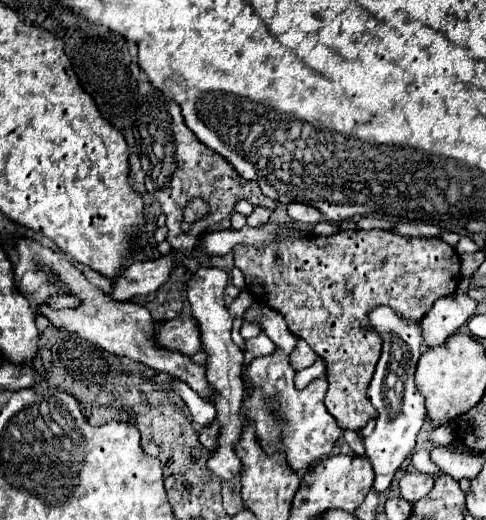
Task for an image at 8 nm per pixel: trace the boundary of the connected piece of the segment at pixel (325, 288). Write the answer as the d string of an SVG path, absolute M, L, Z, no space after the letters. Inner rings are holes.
M342 230L342 232L336 232L332 236L314 236L314 238L290 238L290 240L274 240L274 244L264 244L262 248L254 248L254 246L242 246L238 244L238 248L232 250L234 252L234 264L242 270L244 278L246 278L246 290L254 296L256 302L260 304L266 304L274 310L278 310L290 332L302 340L308 342L308 346L326 362L326 380L328 380L328 392L326 392L326 408L328 412L336 418L338 426L342 430L354 430L354 432L360 432L368 420L376 418L376 408L366 400L364 392L368 388L374 374L375 366L378 362L378 356L380 356L380 348L382 348L382 340L380 336L370 328L370 322L368 322L368 312L374 310L374 306L390 306L394 308L394 312L398 312L398 316L406 318L406 320L422 320L426 316L426 312L432 308L432 302L436 302L438 298L442 296L448 296L454 293L457 289L457 285L462 279L460 273L460 258L456 254L456 250L452 246L448 246L446 242L442 242L440 238L404 238L404 236L398 236L390 230Z

